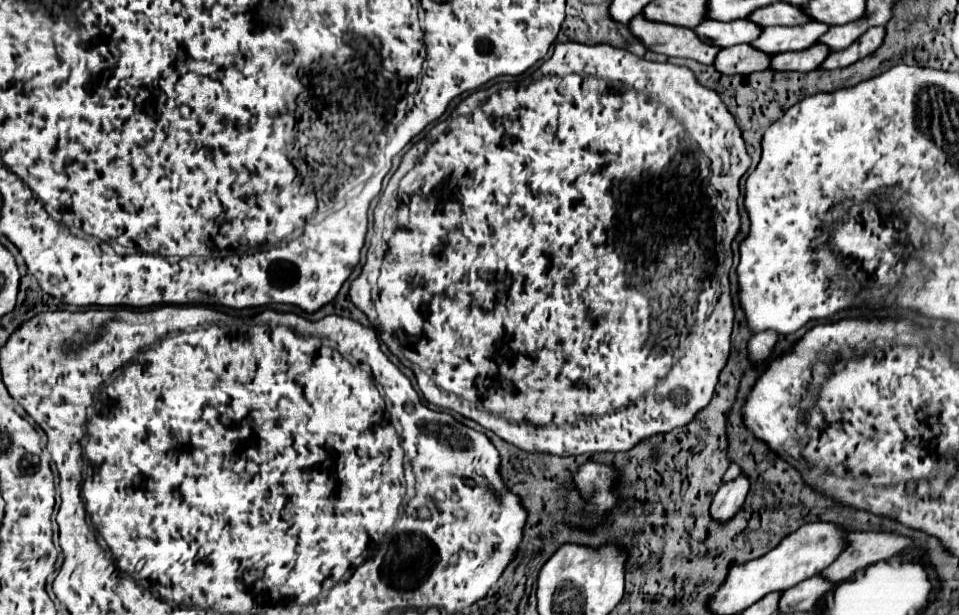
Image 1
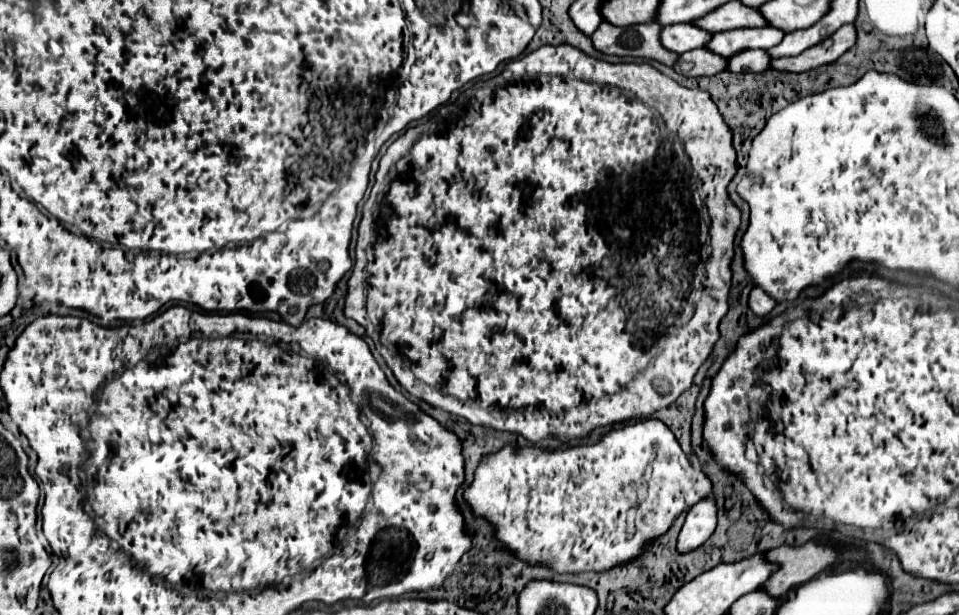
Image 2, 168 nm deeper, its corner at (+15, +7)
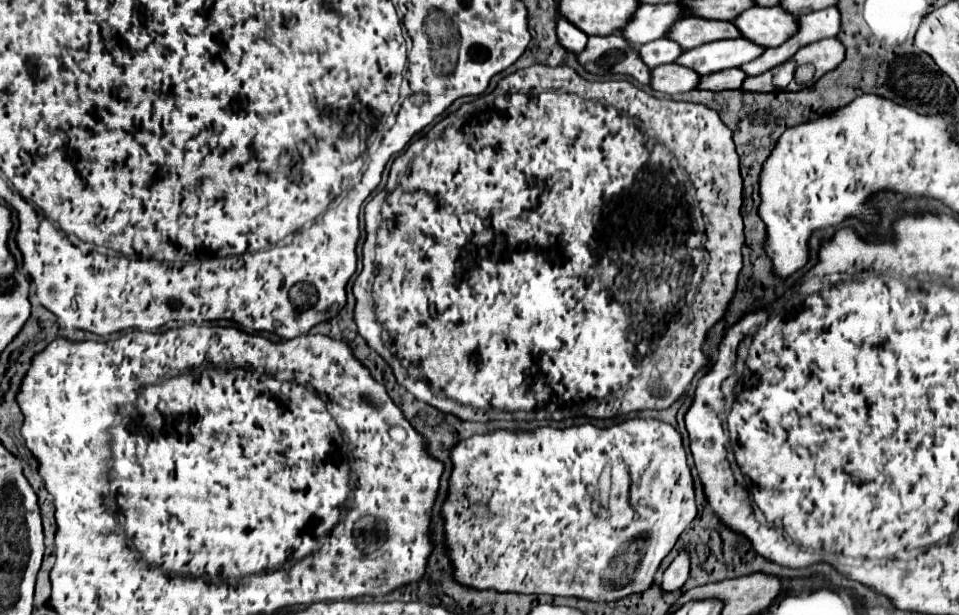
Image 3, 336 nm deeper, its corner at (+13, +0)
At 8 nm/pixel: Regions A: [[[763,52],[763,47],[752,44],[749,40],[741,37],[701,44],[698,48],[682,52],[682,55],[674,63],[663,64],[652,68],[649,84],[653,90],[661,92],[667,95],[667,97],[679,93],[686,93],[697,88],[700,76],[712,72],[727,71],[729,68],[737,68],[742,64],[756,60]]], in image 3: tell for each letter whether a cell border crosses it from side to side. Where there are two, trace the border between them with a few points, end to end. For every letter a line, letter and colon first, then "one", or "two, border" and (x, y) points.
A: two, border (674, 63), (679, 66), (689, 67), (700, 75)

